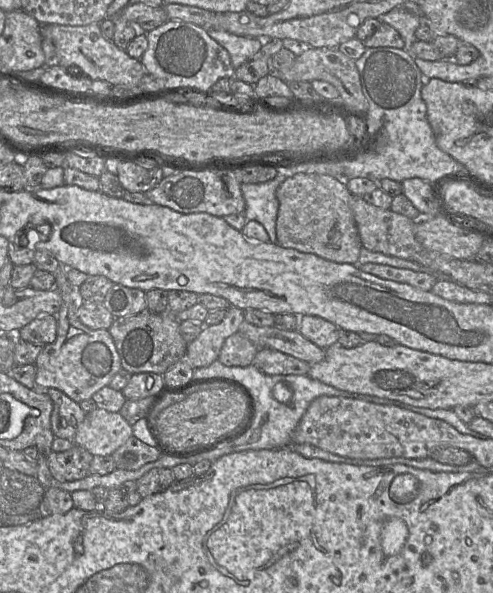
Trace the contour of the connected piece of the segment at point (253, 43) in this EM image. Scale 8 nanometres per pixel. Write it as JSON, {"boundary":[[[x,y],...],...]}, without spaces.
{"boundary":[[[212,28],[206,29],[206,31],[210,37],[228,51],[234,69],[249,60],[265,43],[262,39],[239,36],[227,31]]]}

